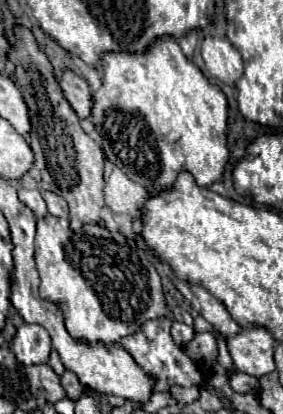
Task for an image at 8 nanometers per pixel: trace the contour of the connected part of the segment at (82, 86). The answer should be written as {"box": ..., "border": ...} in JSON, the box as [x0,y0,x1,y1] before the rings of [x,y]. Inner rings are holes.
{"box":[60,68,92,118],"border":[[[66,68],[60,76],[60,88],[78,114],[78,118],[90,118],[90,108],[92,108],[92,92],[88,88],[88,82],[76,74],[74,70]]]}

